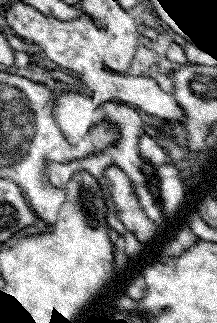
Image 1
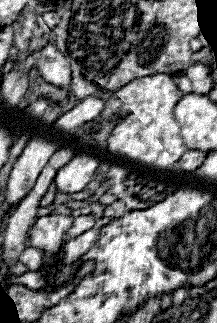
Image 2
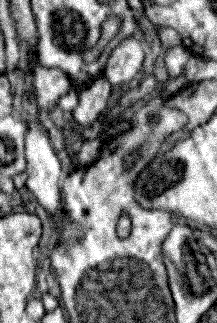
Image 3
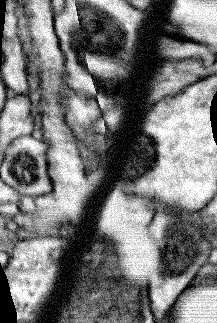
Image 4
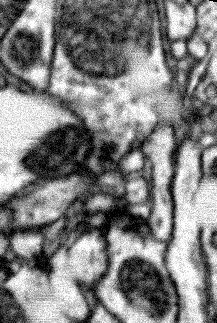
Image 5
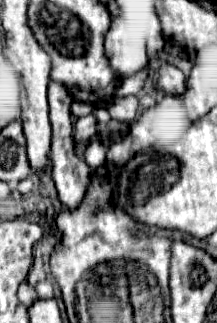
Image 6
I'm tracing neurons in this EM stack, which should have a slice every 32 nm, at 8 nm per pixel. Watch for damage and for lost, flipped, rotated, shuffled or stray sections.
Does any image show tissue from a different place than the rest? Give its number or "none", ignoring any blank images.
2

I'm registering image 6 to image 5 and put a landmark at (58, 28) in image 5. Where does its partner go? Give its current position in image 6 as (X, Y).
(167, 299)

